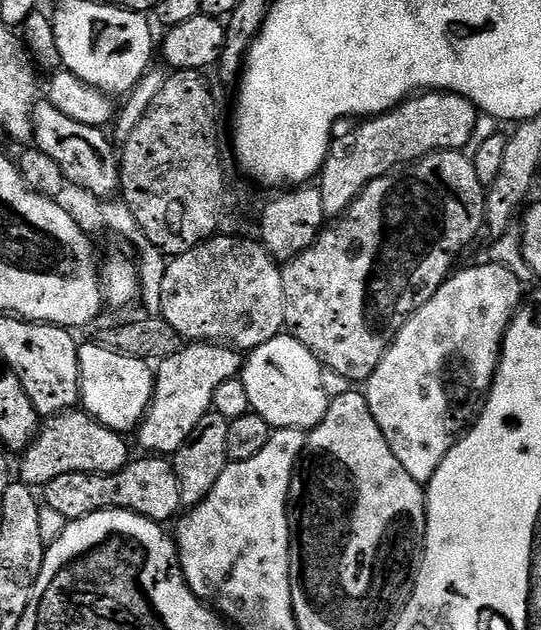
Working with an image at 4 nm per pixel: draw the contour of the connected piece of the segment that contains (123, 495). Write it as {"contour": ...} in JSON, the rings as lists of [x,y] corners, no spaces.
{"contour":[[[143,455],[140,461],[128,460],[125,468],[116,473],[70,473],[69,475],[60,475],[58,479],[53,479],[49,484],[42,486],[41,497],[45,505],[45,500],[47,500],[46,508],[50,512],[54,513],[56,517],[67,521],[76,521],[106,509],[127,509],[130,513],[148,517],[151,521],[167,523],[170,517],[175,519],[180,516],[181,506],[183,505],[177,471],[174,464],[163,455]]]}

